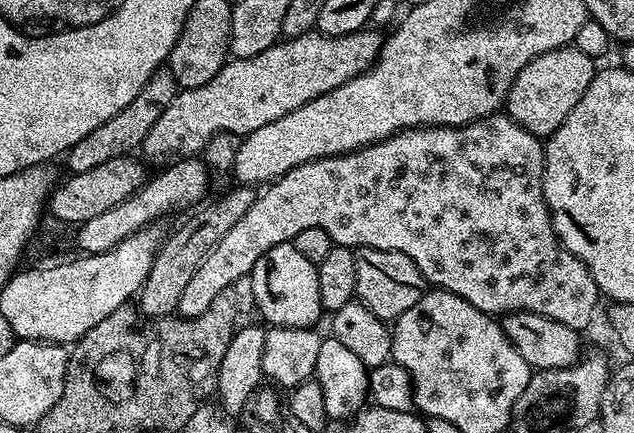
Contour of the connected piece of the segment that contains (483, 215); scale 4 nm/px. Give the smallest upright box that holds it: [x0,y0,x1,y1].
[178,111,601,330]

